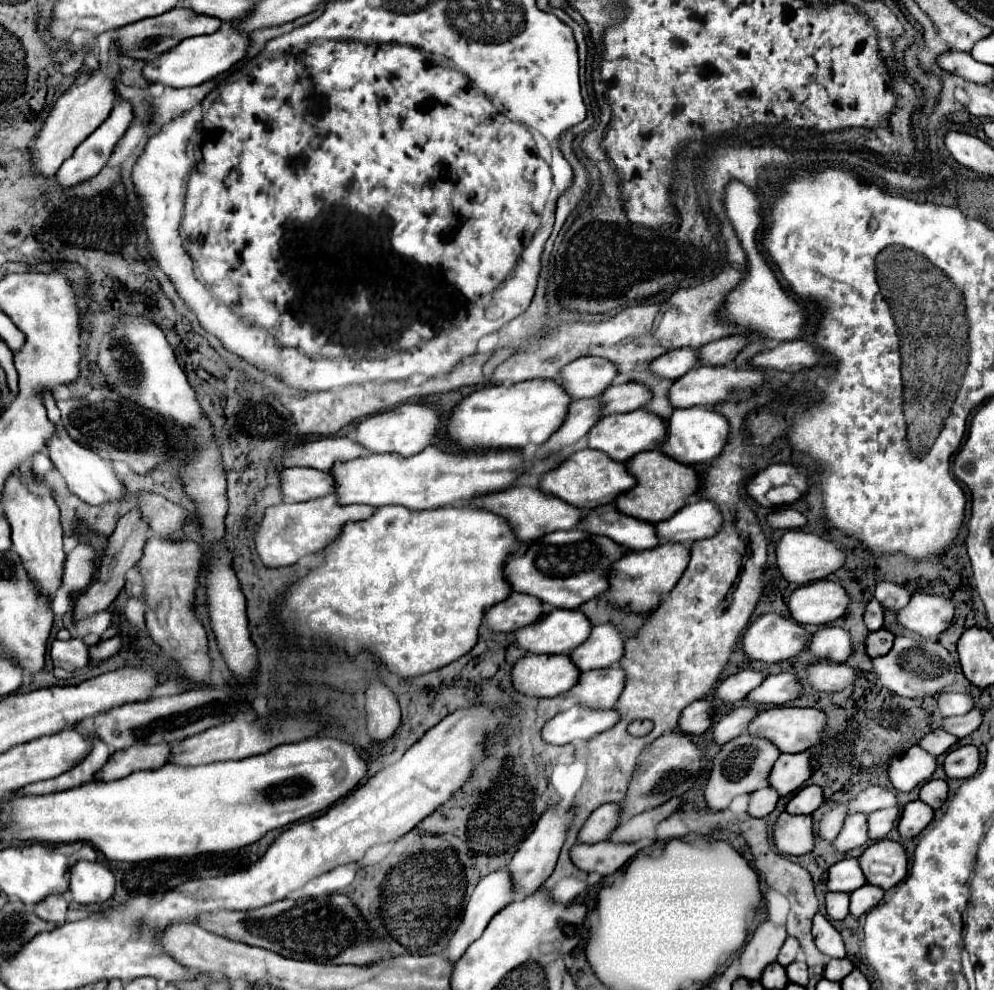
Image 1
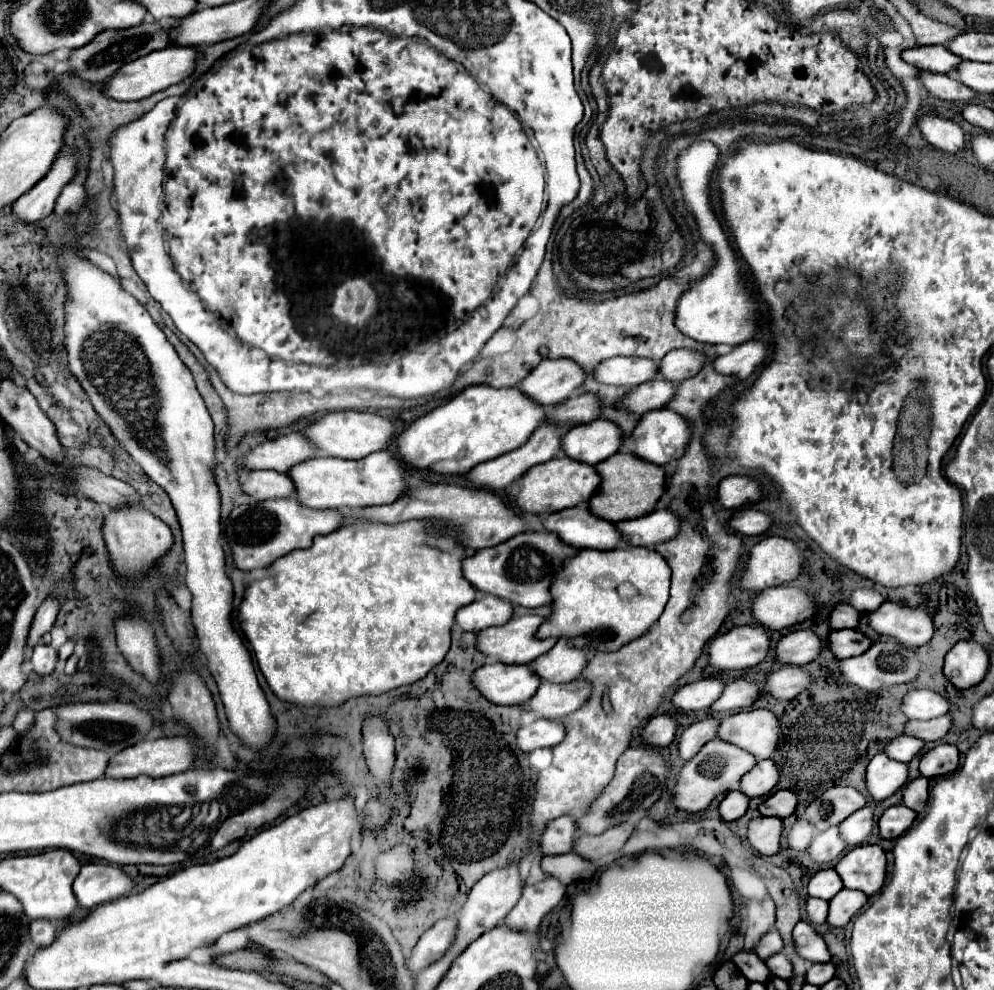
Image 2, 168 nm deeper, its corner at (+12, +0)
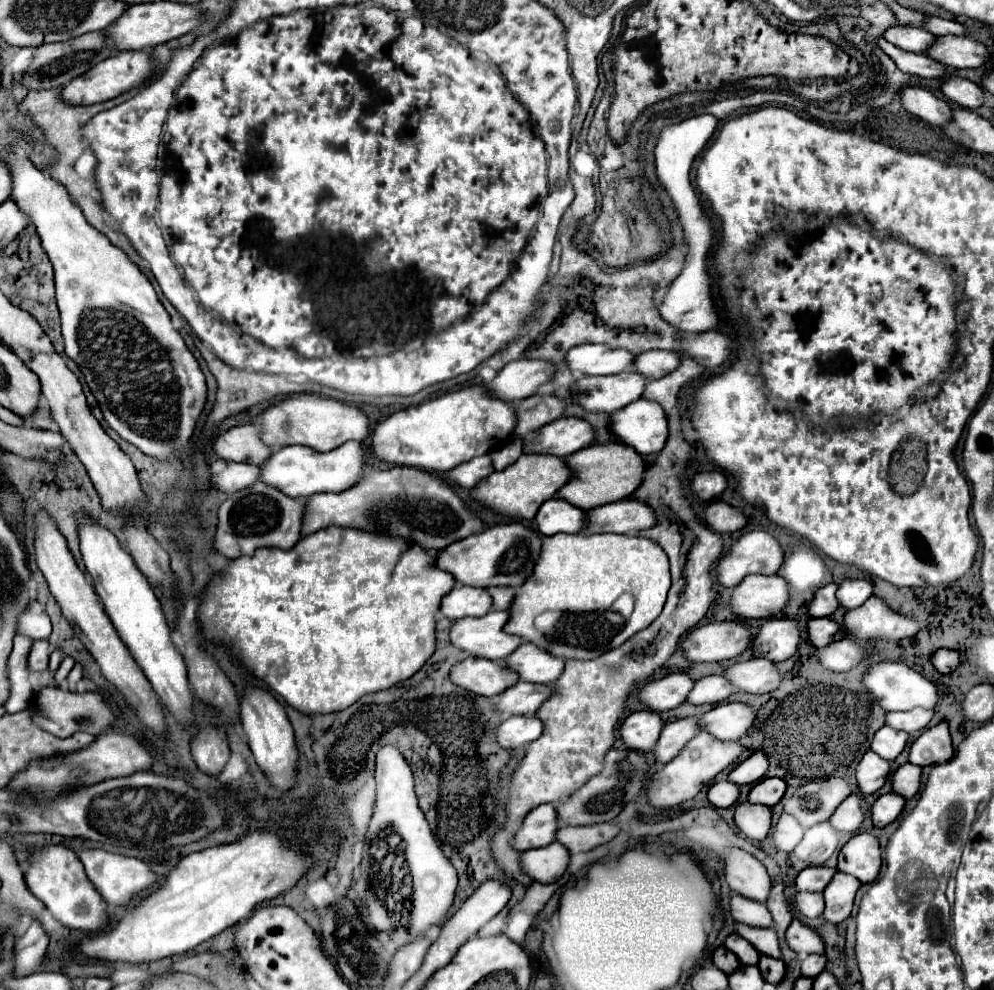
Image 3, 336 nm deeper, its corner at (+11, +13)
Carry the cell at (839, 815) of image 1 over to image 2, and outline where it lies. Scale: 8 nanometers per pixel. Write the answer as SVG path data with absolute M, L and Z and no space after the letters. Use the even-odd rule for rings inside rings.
M797 820L795 826L791 828L789 836L787 836L787 842L789 842L789 848L793 850L807 850L811 840L815 836L815 826L807 820Z

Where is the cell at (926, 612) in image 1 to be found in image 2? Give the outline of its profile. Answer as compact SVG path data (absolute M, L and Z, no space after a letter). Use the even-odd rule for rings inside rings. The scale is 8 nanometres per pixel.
M883 602L869 614L869 624L875 632L893 636L897 642L919 648L933 636L933 616L923 608L913 608L901 602Z

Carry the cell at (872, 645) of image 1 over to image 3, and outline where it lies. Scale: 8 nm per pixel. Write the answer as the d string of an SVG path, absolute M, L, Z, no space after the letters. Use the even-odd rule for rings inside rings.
M808 619L808 639L816 649L830 645L830 641L840 641L842 637L846 637L846 633L832 619Z

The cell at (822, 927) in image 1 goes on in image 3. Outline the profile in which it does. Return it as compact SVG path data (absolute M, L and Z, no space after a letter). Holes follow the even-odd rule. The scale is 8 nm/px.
M794 919L786 931L786 941L788 941L788 947L796 953L818 953L818 955L824 955L824 941L822 937L810 929L808 925L804 925L802 921Z

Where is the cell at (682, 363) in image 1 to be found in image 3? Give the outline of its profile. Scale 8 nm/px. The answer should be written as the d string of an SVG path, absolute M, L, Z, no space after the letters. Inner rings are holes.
M578 345L566 353L566 365L574 375L616 375L630 369L634 355L608 345Z

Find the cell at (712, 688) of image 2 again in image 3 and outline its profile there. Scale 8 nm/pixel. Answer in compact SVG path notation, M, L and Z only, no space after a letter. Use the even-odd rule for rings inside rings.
M672 673L646 683L634 693L634 697L652 711L668 711L684 703L686 693L690 693L690 685L694 685L694 679L684 673Z

